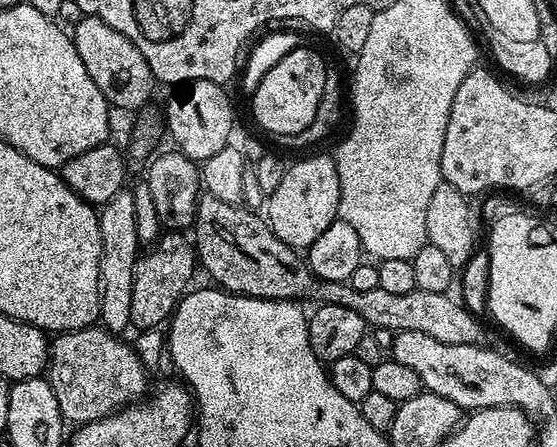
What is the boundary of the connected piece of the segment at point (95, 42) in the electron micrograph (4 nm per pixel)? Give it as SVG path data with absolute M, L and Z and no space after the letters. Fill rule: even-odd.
M84 17L79 21L81 23L74 30L74 42L78 57L82 57L82 65L86 65L86 73L90 73L90 81L98 85L113 108L132 111L142 106L152 95L154 80L146 57L138 53L138 45L134 45L128 35L118 33L118 29L106 25L106 21L95 17Z

